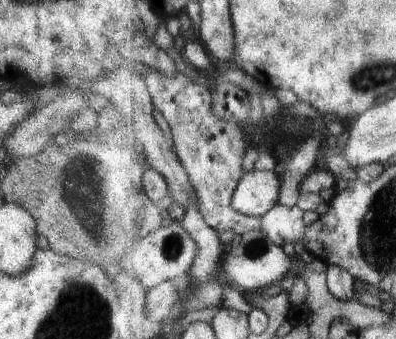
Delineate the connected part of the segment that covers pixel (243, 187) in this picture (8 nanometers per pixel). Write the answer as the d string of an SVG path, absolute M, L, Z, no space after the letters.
M254 169L242 178L234 196L234 209L262 219L279 205L280 193L281 181L275 172Z

